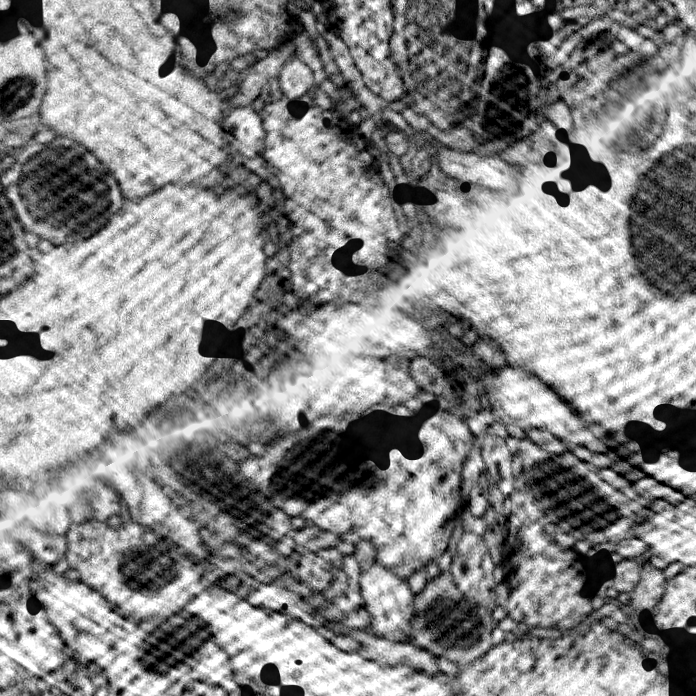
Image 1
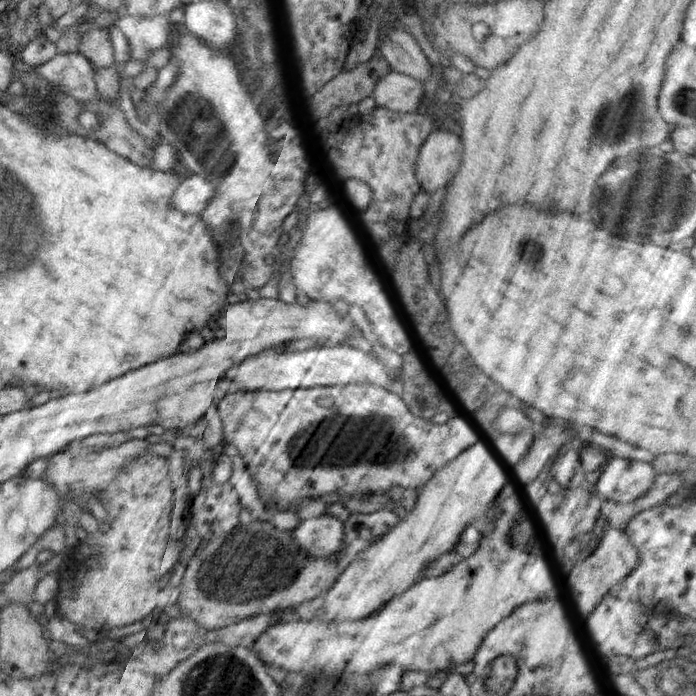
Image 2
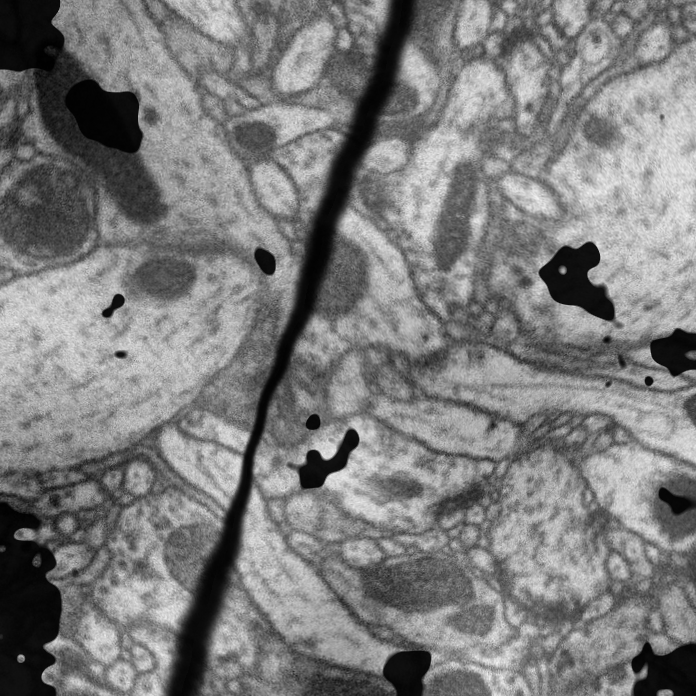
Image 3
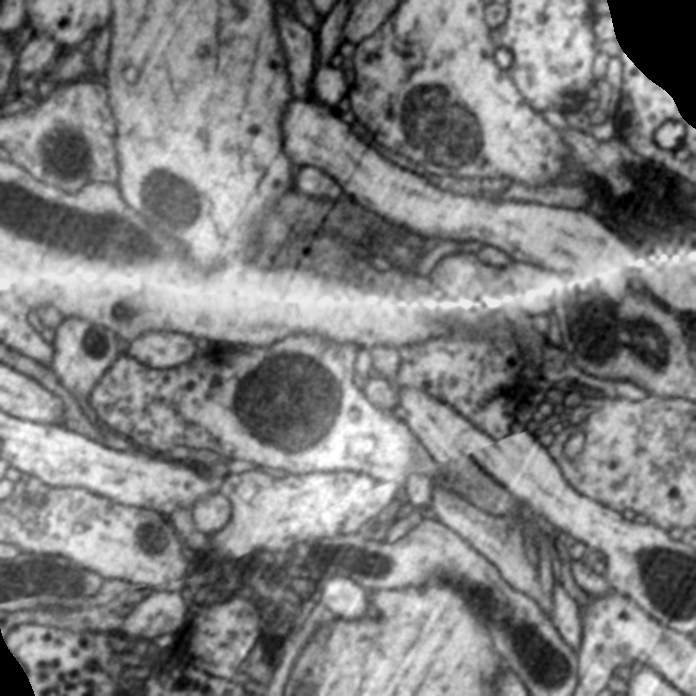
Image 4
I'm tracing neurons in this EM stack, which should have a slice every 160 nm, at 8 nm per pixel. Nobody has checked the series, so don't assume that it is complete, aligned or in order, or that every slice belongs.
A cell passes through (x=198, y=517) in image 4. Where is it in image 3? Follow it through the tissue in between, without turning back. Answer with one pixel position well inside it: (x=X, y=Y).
(x=386, y=155)

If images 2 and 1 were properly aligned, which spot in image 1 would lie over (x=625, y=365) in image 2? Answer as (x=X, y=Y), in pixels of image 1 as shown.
(x=79, y=380)

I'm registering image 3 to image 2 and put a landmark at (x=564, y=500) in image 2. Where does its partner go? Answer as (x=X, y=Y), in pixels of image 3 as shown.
(x=141, y=511)

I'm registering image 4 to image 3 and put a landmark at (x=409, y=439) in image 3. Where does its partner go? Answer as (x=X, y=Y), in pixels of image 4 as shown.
(x=433, y=384)

